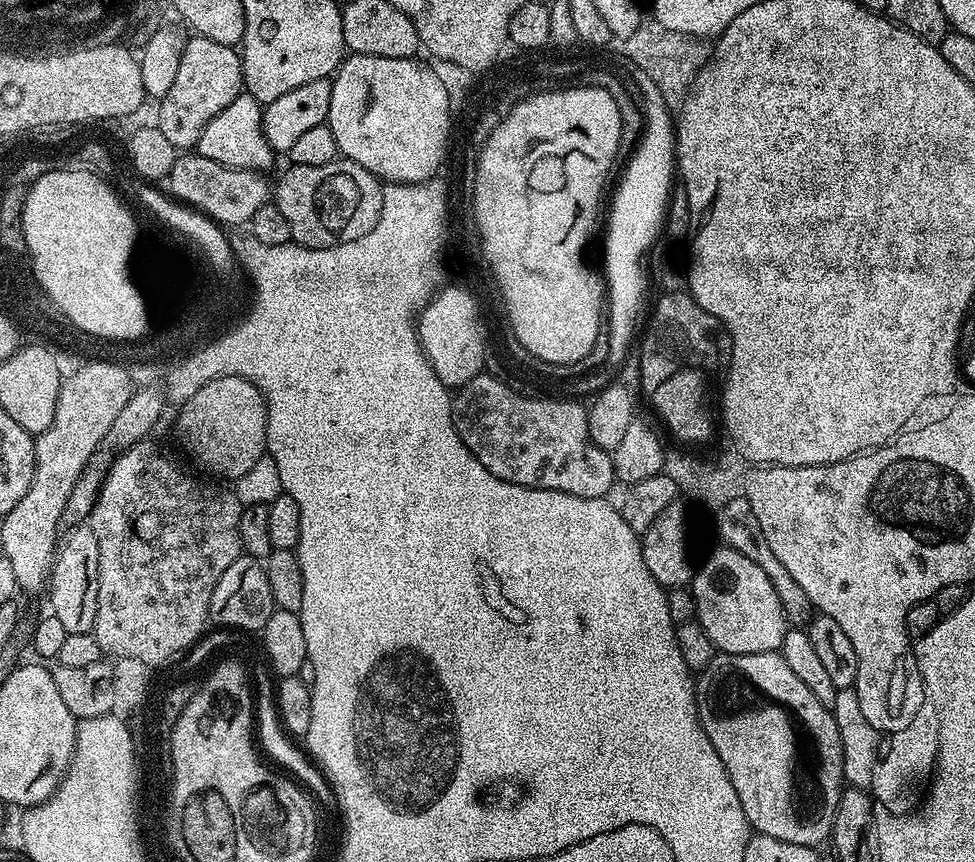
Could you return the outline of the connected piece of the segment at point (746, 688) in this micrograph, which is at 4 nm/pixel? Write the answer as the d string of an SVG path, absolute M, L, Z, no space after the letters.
M720 652L712 657L712 661L699 673L695 681L696 709L700 715L702 726L706 730L706 738L718 750L718 758L722 758L722 766L726 766L726 774L730 774L730 782L734 782L734 790L738 790L738 802L742 802L742 810L746 814L749 825L759 835L778 838L782 842L794 842L798 846L820 846L827 841L832 834L832 823L838 810L840 794L845 787L844 759L842 758L842 742L839 738L838 726L832 716L829 705L823 704L814 693L807 688L801 680L786 666L786 658L782 658L779 652L763 652L762 654L730 654Z

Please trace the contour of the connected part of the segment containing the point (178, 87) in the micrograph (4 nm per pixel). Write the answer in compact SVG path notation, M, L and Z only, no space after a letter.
M213 40L209 44L194 43L194 46L185 43L174 86L170 86L158 104L158 127L176 149L195 149L198 138L202 138L202 130L206 130L206 122L230 106L230 102L234 102L234 98L241 96L244 91L244 65L241 53L236 48Z

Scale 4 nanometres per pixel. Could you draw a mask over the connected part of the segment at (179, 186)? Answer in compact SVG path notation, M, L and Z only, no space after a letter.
M180 154L166 178L166 188L176 200L203 212L221 226L247 225L255 212L269 203L270 184L264 179L261 173L227 168L225 164L210 162L210 158L199 154Z

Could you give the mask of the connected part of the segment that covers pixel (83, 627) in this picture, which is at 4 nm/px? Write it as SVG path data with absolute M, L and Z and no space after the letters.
M77 524L67 529L68 533L63 533L62 543L59 545L58 551L55 553L52 566L50 569L50 589L52 588L52 608L51 615L58 618L58 622L62 622L62 626L66 626L68 634L82 634L83 632L91 632L94 626L94 614L98 610L98 538L94 538L94 530L87 524Z

